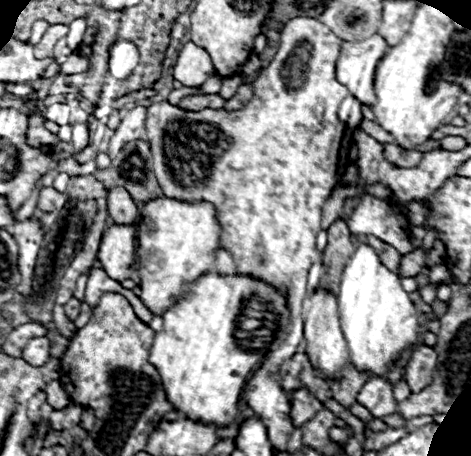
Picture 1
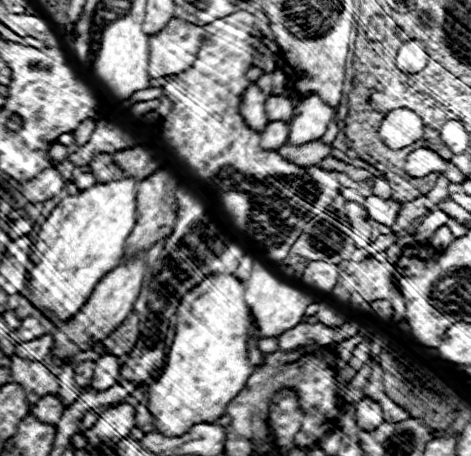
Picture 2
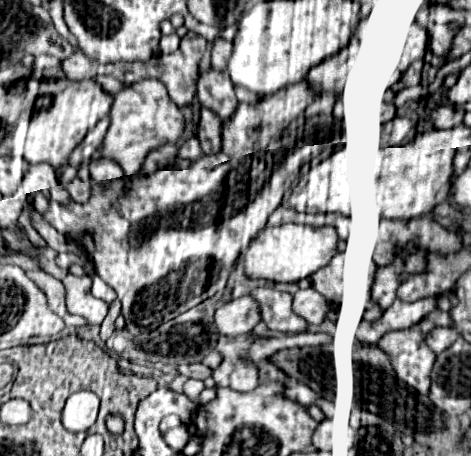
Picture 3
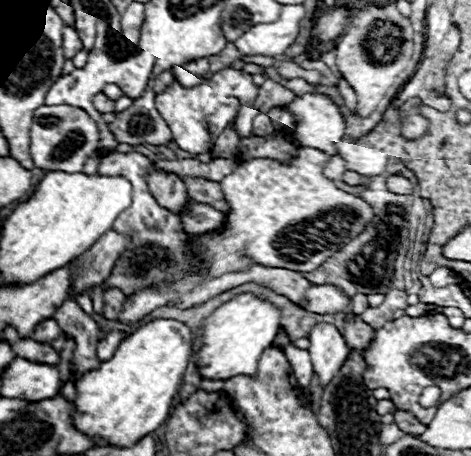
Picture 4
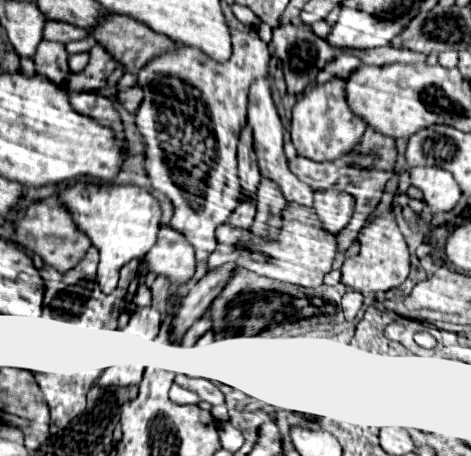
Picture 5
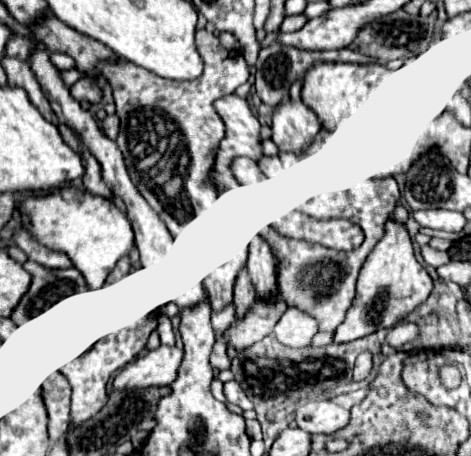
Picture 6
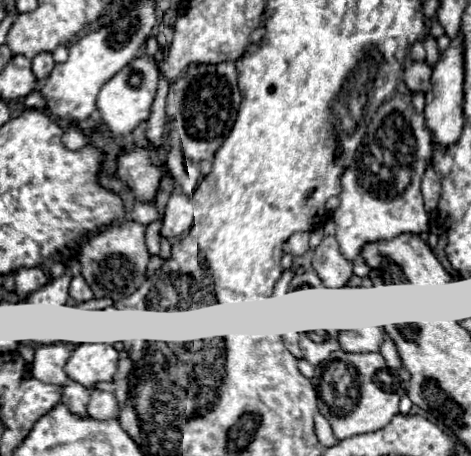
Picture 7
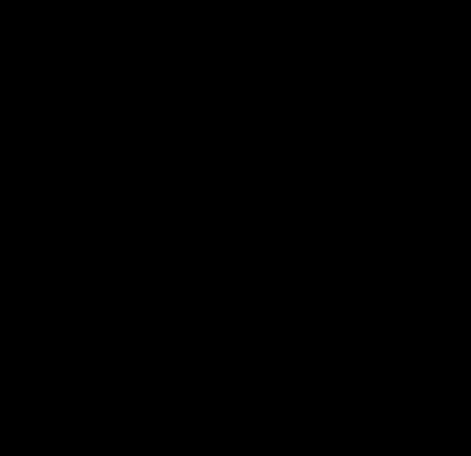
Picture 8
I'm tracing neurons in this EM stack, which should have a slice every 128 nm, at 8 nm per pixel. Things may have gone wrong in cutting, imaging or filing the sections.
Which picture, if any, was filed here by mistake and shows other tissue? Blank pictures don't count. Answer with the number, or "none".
7

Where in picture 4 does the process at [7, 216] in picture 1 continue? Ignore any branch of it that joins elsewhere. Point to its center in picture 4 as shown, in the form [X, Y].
[466, 420]

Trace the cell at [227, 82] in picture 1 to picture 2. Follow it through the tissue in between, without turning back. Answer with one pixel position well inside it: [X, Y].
[274, 135]

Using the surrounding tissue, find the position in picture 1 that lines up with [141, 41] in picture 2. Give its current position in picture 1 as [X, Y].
[387, 69]

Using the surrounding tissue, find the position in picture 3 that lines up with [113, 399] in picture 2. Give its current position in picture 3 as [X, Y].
[439, 98]

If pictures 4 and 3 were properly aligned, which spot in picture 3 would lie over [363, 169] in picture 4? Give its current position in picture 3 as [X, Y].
[104, 305]

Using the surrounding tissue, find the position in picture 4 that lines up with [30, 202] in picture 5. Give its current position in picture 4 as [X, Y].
[166, 431]

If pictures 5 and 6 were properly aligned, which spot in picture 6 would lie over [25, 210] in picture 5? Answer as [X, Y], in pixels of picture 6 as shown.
[7, 222]

